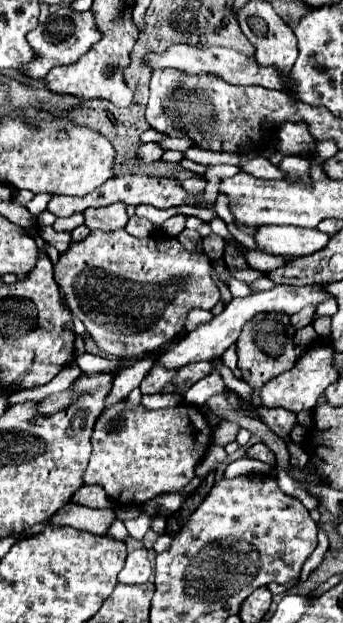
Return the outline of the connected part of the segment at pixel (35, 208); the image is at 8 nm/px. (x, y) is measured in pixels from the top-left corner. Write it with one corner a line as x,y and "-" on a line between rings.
41,193
36,194
34,198
26,204
26,208
35,216
47,209
49,200
53,197
52,194

